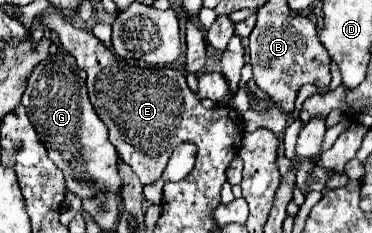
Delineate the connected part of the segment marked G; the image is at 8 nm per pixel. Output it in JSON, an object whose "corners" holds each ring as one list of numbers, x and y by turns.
{"corners":[[60,48,56,54,50,54,46,60,36,64,34,72,28,78,26,92,22,96,22,104,26,106,28,118,32,120,32,126,36,128,36,132,40,136,40,142,48,150,48,158,64,172,68,192,72,192,80,200,94,198,94,196,104,194,104,192,120,194,120,174,118,174,118,168,116,168,116,164,118,164,116,148,110,144,108,128,96,116,96,112,94,112,94,108,88,100,86,74,84,74,82,68,76,66,74,58,68,52,64,52]]}

